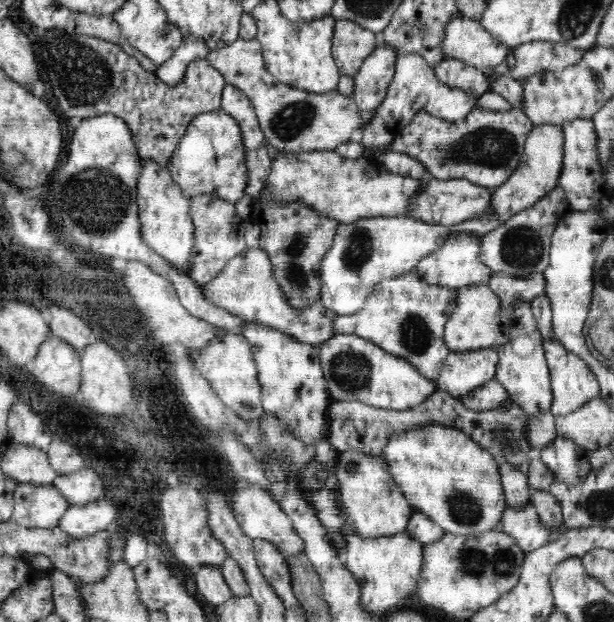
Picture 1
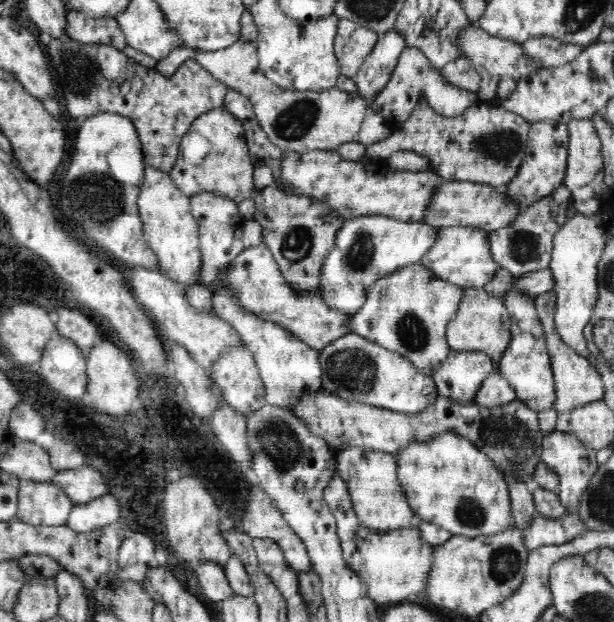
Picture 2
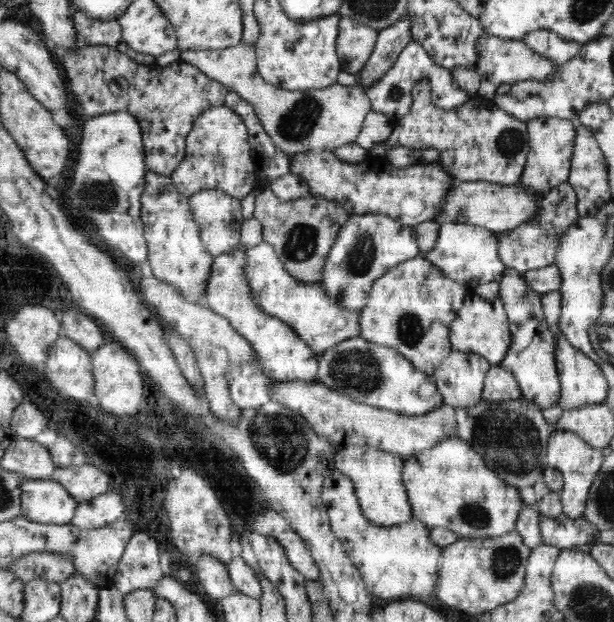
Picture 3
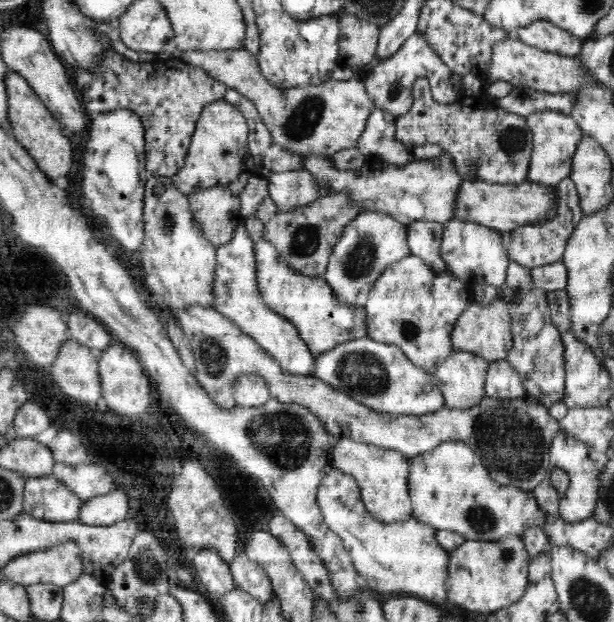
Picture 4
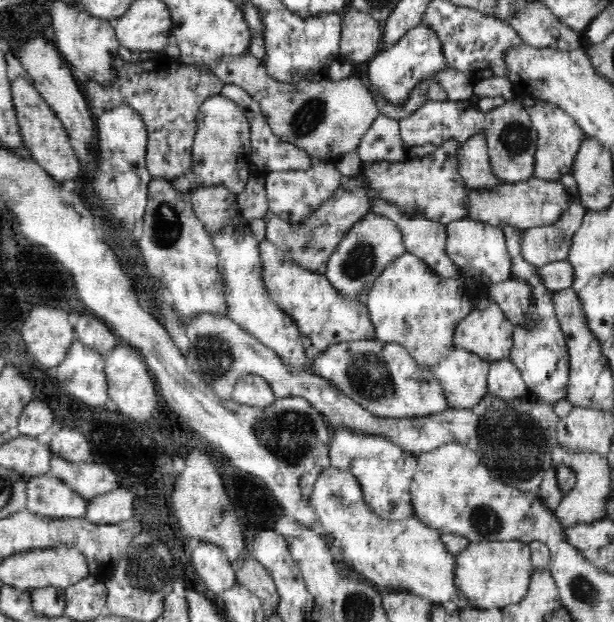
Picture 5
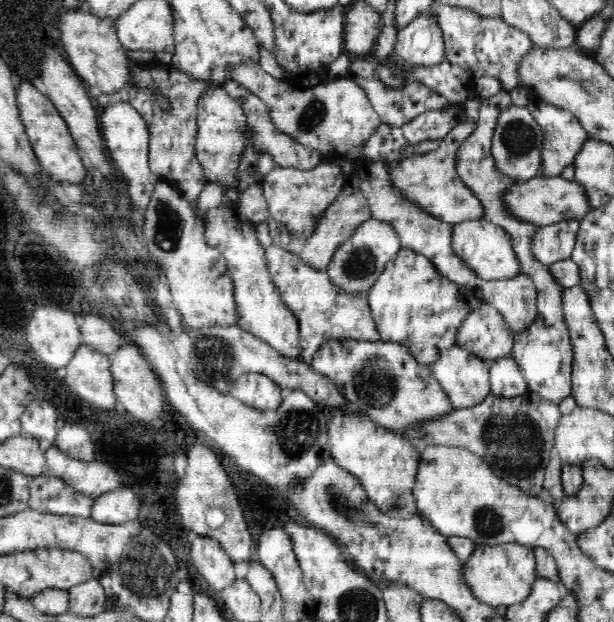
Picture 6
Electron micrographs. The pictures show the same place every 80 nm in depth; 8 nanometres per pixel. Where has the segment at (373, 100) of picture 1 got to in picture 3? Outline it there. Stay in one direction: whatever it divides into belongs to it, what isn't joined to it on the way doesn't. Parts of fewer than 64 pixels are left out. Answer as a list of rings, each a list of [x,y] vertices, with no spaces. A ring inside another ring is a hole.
[[[406,10],[392,26],[378,31],[374,50],[360,71],[361,85],[366,87],[374,84],[386,70],[390,70],[400,52],[412,40],[412,18],[409,10]]]

